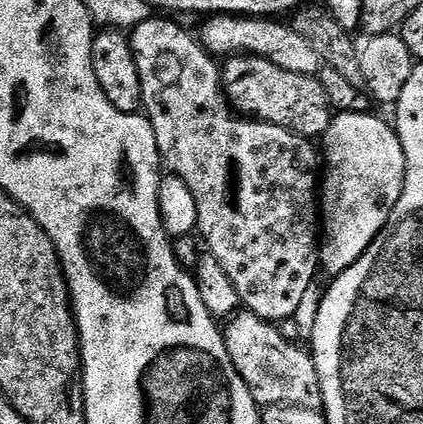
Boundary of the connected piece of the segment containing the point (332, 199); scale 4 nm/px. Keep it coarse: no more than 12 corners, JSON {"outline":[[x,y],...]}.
{"outline":[[336,113],[321,136],[322,273],[385,228],[407,161],[394,125]]}

